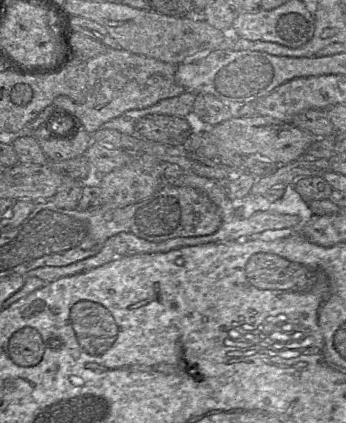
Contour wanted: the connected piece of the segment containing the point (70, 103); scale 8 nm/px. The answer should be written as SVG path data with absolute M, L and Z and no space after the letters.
M109 48L104 53L88 60L86 67L88 81L85 102L78 104L67 96L59 96L28 125L25 132L33 135L33 131L37 130L46 119L49 119L54 111L59 111L64 114L54 118L56 121L47 122L48 126L56 126L54 124L66 122L70 118L76 117L80 119L80 122L77 125L75 120L74 126L82 126L89 134L93 135L106 122L127 111L144 109L161 100L173 98L185 92L185 88L175 80L177 65L133 54L123 49Z

